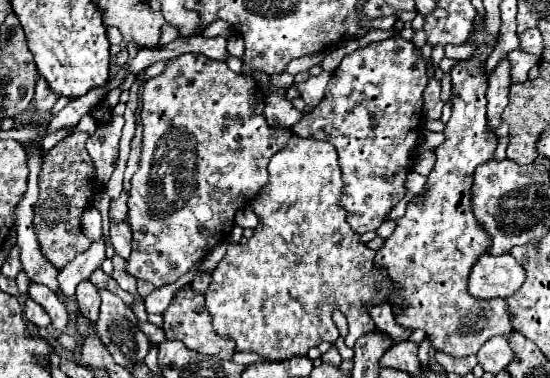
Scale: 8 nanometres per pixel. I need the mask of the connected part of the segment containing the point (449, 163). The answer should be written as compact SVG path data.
M484 25L476 27L472 31L470 37L476 43L476 55L470 61L460 61L452 67L450 75L452 75L452 85L454 85L454 107L452 107L452 117L446 123L444 135L446 141L442 145L436 147L436 165L434 171L428 175L428 187L430 191L424 195L424 203L416 205L416 203L408 203L408 209L404 213L404 217L398 219L398 227L396 231L386 239L386 243L378 249L376 255L376 265L378 267L386 267L388 275L392 277L394 285L398 283L404 291L404 307L402 311L396 315L396 321L402 327L410 327L410 329L422 329L430 341L432 347L436 351L442 351L450 357L470 357L476 355L478 349L494 335L502 335L508 337L512 333L512 317L508 315L508 305L504 299L492 299L492 301L484 301L484 299L476 299L468 293L466 283L468 283L468 273L470 267L478 261L480 255L486 253L490 239L486 235L486 231L478 225L478 221L472 215L472 207L470 207L470 187L472 187L472 175L476 171L478 165L490 161L494 157L494 149L498 143L498 137L488 131L488 119L486 119L486 87L488 81L484 77L484 73L480 71L480 63L490 55L492 47L496 45L496 39L484 35Z

